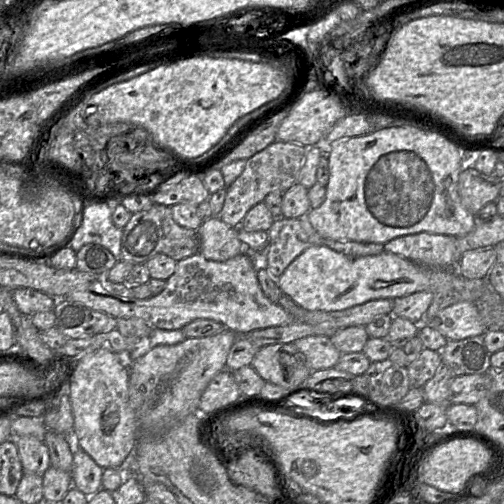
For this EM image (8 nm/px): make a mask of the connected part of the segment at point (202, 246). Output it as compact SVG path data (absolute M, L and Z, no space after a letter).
M210 217L197 229L199 253L206 259L223 262L244 251L237 228L230 227L219 217Z

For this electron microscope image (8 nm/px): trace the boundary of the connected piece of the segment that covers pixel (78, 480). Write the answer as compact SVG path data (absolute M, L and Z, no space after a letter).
M78 450L73 454L72 486L92 496L102 489L103 470L85 451Z

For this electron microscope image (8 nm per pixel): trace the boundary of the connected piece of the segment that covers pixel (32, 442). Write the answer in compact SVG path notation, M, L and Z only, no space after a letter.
M22 436L13 440L18 447L24 473L43 476L51 466L49 450L44 441L34 436Z

